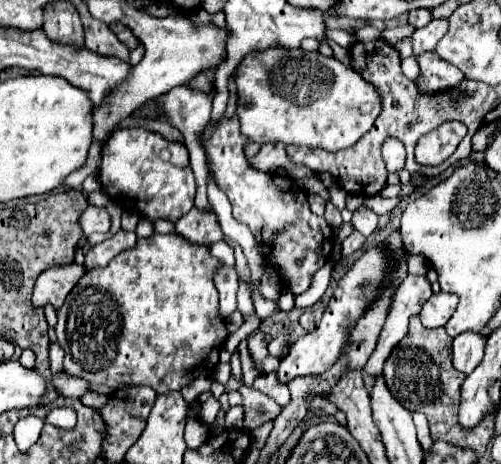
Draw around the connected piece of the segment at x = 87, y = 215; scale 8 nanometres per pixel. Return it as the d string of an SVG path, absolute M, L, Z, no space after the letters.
M93 204L87 206L87 210L79 216L77 224L79 224L81 232L83 232L83 240L79 242L79 246L83 246L91 234L95 234L95 232L103 232L105 234L111 228L111 220L109 220L107 210L105 208L97 208Z

